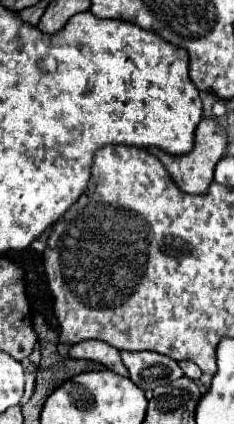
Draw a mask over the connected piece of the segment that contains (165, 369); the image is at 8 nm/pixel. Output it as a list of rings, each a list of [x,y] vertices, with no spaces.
[[[120,351],[126,369],[130,371],[130,379],[140,389],[156,389],[158,385],[180,379],[184,373],[178,363],[162,353],[152,351]]]

